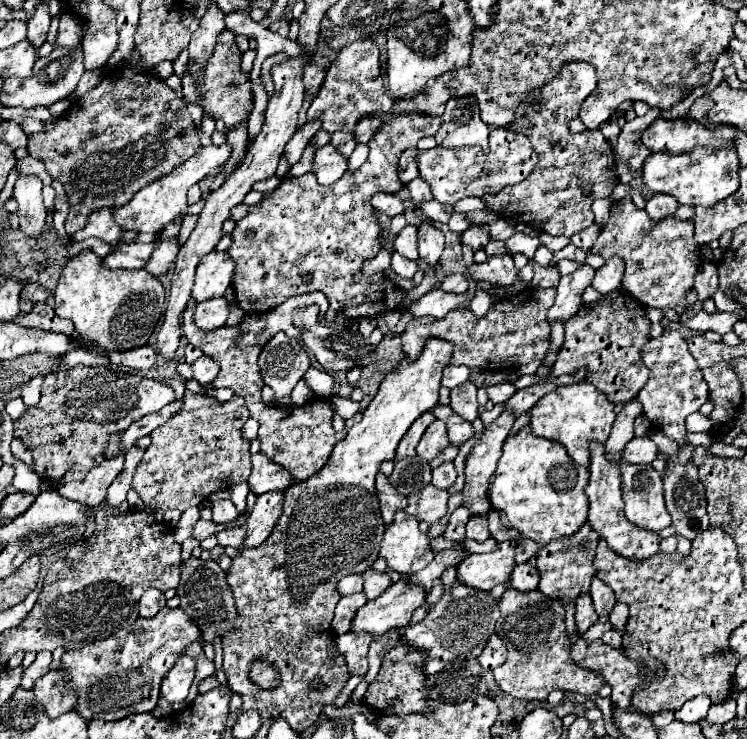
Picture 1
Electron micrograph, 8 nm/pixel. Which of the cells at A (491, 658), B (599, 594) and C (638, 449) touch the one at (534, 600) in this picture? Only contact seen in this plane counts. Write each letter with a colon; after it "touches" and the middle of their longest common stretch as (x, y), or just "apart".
A: touches (505, 648)
B: apart
C: apart

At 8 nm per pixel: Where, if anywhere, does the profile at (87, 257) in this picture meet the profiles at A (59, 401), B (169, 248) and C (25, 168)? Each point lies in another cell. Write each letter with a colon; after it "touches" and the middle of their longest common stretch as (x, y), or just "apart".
A: apart
B: touches (150, 272)
C: apart

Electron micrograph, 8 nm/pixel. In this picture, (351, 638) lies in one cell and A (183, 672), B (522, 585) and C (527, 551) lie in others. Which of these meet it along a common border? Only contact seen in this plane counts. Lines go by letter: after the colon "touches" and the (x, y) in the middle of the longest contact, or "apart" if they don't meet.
A: apart
B: apart
C: apart

